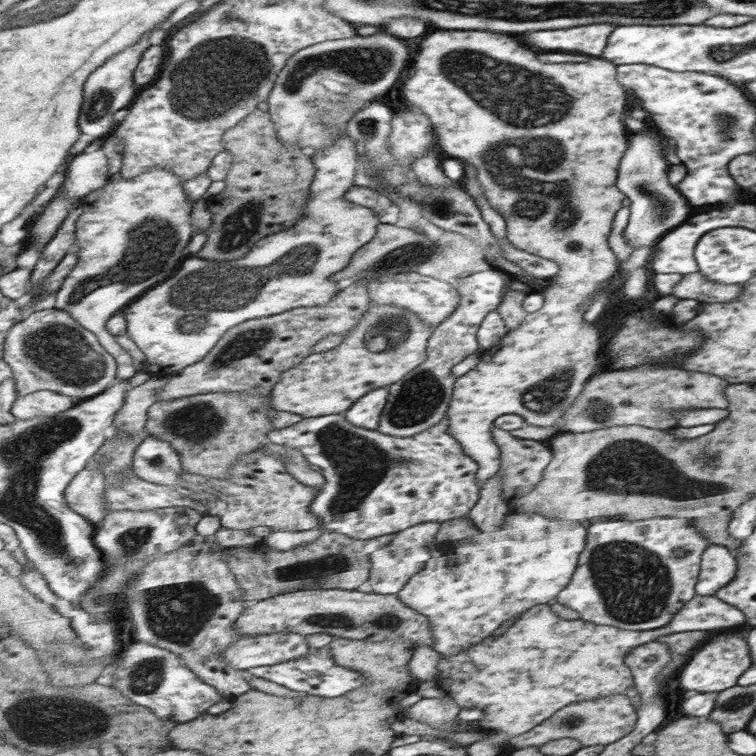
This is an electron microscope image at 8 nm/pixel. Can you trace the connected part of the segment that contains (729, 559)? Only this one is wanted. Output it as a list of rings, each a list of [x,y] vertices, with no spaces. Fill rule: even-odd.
[[[710,545],[702,556],[702,572],[695,590],[700,595],[712,596],[736,575],[735,555],[722,545]]]

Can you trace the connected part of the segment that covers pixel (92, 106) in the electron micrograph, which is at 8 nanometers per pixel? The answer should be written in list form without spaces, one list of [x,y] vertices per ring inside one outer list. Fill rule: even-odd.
[[[152,30],[152,32],[148,32],[148,34],[144,34],[142,38],[144,38],[144,42],[140,42],[140,46],[136,46],[136,48],[132,48],[132,50],[124,50],[118,58],[112,58],[110,62],[108,62],[108,66],[102,66],[96,74],[92,74],[90,80],[88,80],[88,94],[86,94],[86,106],[84,106],[84,112],[82,112],[81,122],[82,129],[84,134],[92,134],[92,136],[96,136],[96,138],[101,138],[102,136],[110,136],[114,130],[117,130],[120,123],[116,121],[116,112],[120,112],[120,110],[124,110],[124,108],[130,108],[133,102],[136,100],[136,94],[138,94],[138,88],[136,88],[136,79],[135,74],[140,66],[140,60],[142,60],[142,56],[144,56],[144,52],[150,48],[150,44],[152,44],[152,33],[156,30]]]

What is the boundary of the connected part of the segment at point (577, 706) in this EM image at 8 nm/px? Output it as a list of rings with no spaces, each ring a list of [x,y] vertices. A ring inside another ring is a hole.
[[[612,694],[606,698],[594,699],[574,702],[572,705],[566,706],[564,710],[560,710],[560,714],[556,714],[556,718],[550,718],[548,722],[544,722],[544,726],[536,726],[536,730],[528,730],[528,734],[520,734],[520,736],[512,738],[510,744],[516,748],[524,748],[524,746],[542,746],[544,742],[554,740],[554,738],[574,738],[582,744],[582,748],[596,746],[596,744],[606,746],[626,737],[626,734],[606,734],[606,732],[632,732],[635,730],[636,712],[634,712],[633,703],[627,695]]]

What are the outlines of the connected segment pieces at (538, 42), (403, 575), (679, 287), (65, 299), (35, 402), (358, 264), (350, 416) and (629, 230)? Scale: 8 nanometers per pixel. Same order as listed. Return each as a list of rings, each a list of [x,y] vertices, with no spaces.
[[[592,24],[558,30],[538,30],[522,34],[520,40],[542,52],[575,52],[590,56],[601,56],[602,48],[607,48],[606,38],[611,36],[616,26],[612,24]]]
[[[427,522],[412,526],[410,529],[392,535],[394,540],[384,548],[372,554],[372,570],[370,584],[372,592],[376,594],[397,594],[402,590],[406,581],[424,568],[426,561],[430,560],[430,542],[434,541],[436,533],[440,530],[440,523]]]
[[[700,272],[682,275],[682,279],[674,285],[672,294],[676,298],[694,298],[700,302],[728,302],[732,298],[738,298],[742,292],[742,286],[730,286],[730,284],[714,284],[708,282]]]
[[[157,167],[156,169],[149,171],[147,174],[137,178],[111,180],[106,188],[95,191],[94,194],[90,194],[88,198],[84,198],[84,208],[86,208],[86,212],[84,212],[84,216],[80,218],[80,224],[78,224],[78,242],[80,242],[80,246],[82,246],[82,250],[80,250],[80,262],[65,280],[63,287],[57,292],[57,303],[55,308],[70,312],[76,317],[76,320],[80,322],[81,325],[84,325],[88,330],[92,330],[92,332],[95,332],[96,334],[100,334],[100,340],[104,347],[106,347],[106,349],[108,349],[119,362],[120,379],[130,380],[133,376],[137,375],[138,367],[134,365],[134,355],[120,344],[118,336],[110,331],[108,323],[112,320],[112,317],[126,312],[138,296],[141,296],[142,298],[142,294],[154,289],[156,286],[168,280],[168,278],[174,277],[177,273],[176,270],[181,268],[183,262],[188,258],[187,248],[191,245],[196,234],[196,229],[192,224],[192,215],[196,212],[195,204],[197,204],[197,202],[192,203],[188,199],[187,191],[185,190],[185,182],[180,179],[180,176],[177,176],[170,170],[162,169],[161,167]]]
[[[40,390],[28,396],[19,396],[14,406],[13,412],[17,418],[22,420],[32,420],[32,418],[40,418],[46,416],[48,418],[56,418],[60,414],[74,409],[78,404],[78,400],[54,390]]]
[[[381,223],[375,238],[360,248],[344,269],[332,274],[332,282],[336,282],[340,290],[366,278],[378,278],[381,282],[392,278],[394,274],[420,270],[420,266],[424,266],[425,262],[432,262],[432,254],[436,254],[436,245],[433,245],[428,234],[420,233],[420,229],[410,230],[408,226]]]
[[[388,387],[374,389],[359,398],[344,415],[352,424],[378,430],[380,415],[388,400]]]
[[[654,126],[644,132],[632,134],[632,146],[620,162],[620,190],[628,196],[630,218],[624,230],[624,238],[633,249],[640,246],[654,247],[672,230],[683,225],[692,212],[688,200],[668,182],[668,160],[664,158],[664,146],[660,144],[660,130]]]

